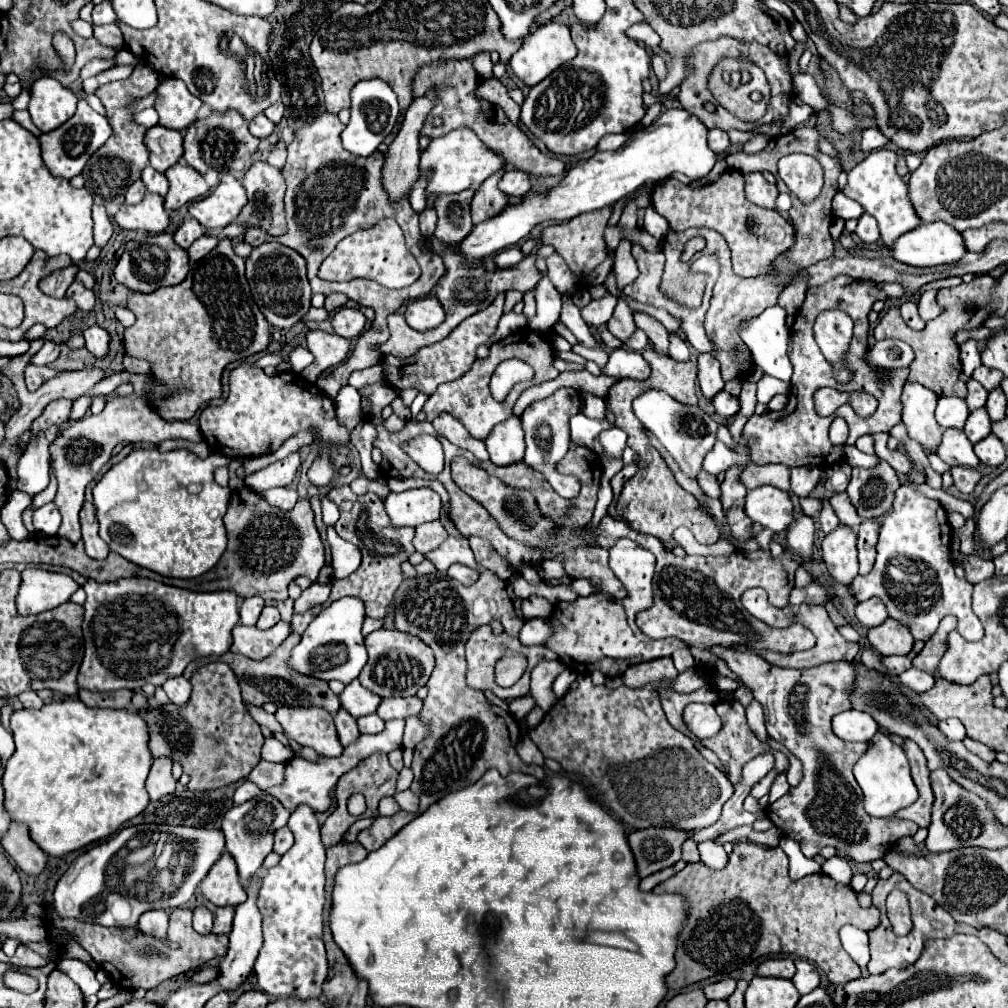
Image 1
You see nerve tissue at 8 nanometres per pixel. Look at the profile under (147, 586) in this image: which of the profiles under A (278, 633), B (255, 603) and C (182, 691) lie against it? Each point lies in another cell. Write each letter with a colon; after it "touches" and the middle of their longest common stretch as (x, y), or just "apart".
A: touches (231, 635)
B: touches (238, 611)
C: touches (171, 676)

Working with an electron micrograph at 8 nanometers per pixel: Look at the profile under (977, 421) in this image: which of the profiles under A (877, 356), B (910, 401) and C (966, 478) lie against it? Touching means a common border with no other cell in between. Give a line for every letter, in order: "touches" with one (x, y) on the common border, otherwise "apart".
A: apart
B: apart
C: apart

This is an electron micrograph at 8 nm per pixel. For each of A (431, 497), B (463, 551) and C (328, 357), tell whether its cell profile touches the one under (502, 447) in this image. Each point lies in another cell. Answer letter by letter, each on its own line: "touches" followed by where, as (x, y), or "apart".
A: apart
B: apart
C: apart

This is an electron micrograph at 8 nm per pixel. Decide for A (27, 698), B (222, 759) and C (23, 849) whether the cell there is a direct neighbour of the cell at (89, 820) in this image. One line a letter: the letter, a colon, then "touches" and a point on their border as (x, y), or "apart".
A: touches (34, 708)
B: touches (147, 733)
C: touches (32, 839)

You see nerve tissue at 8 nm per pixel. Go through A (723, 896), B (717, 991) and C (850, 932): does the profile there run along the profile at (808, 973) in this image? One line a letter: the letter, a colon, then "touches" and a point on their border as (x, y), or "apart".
A: touches (808, 961)
B: apart
C: apart

